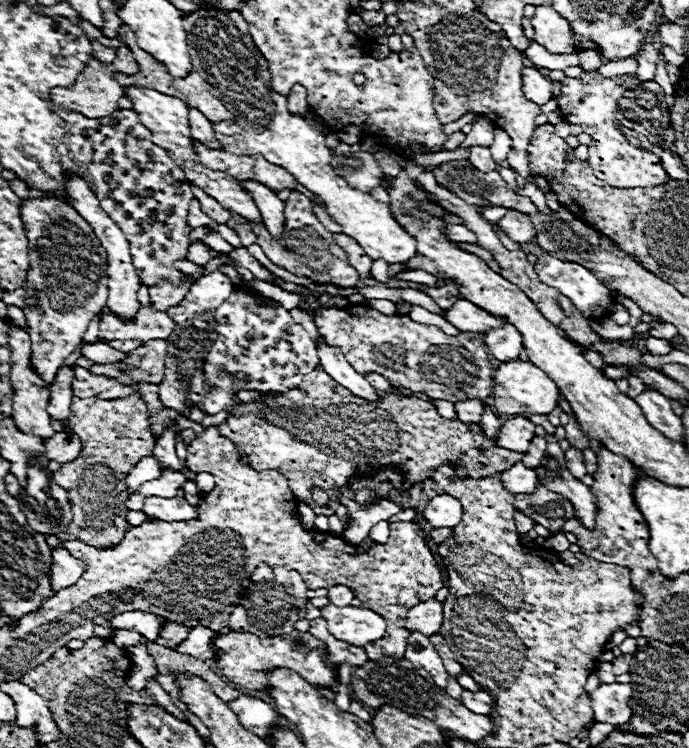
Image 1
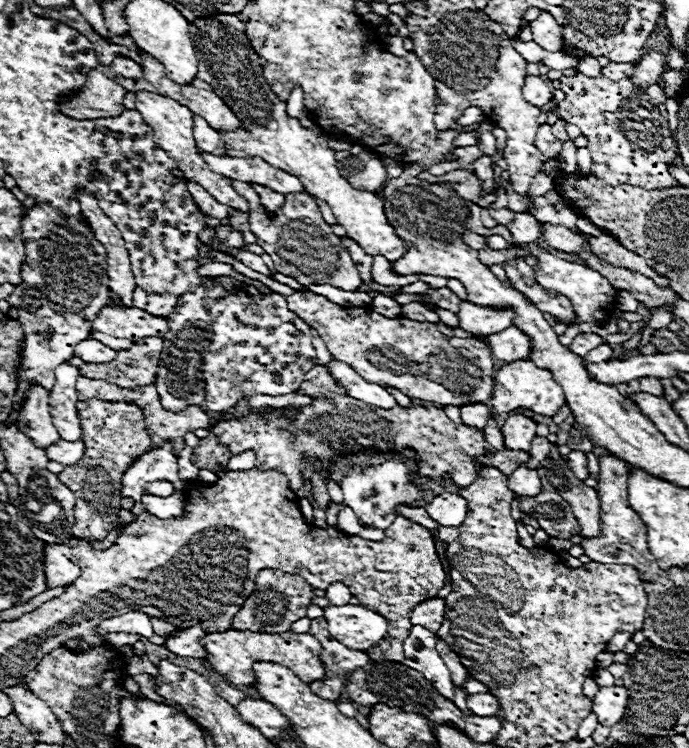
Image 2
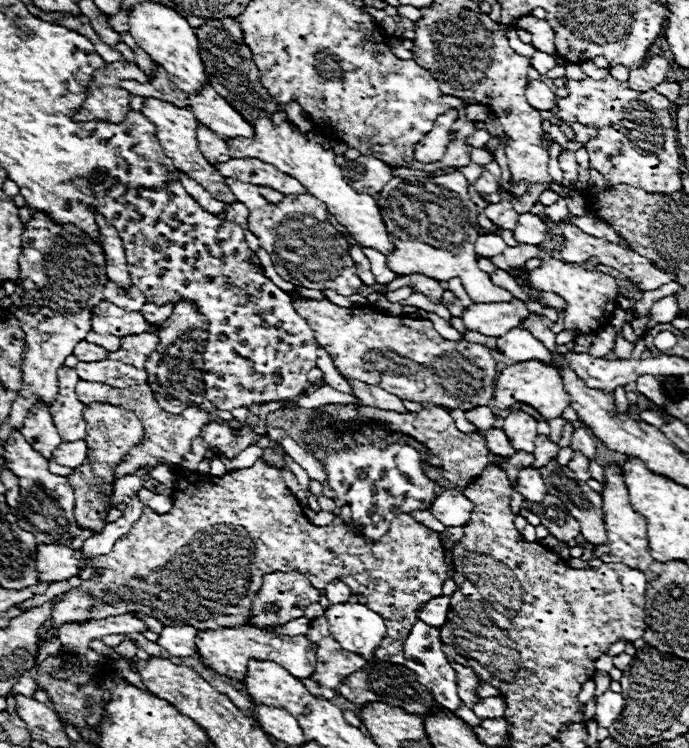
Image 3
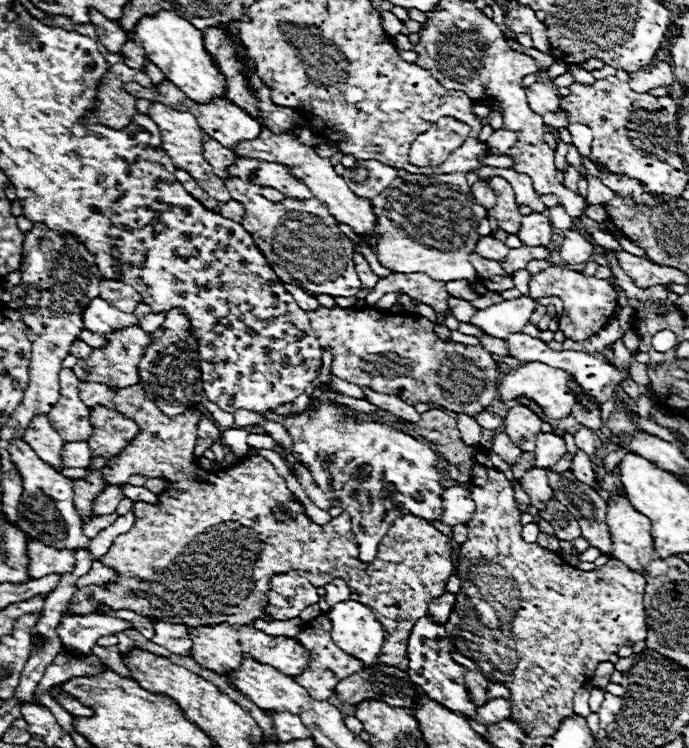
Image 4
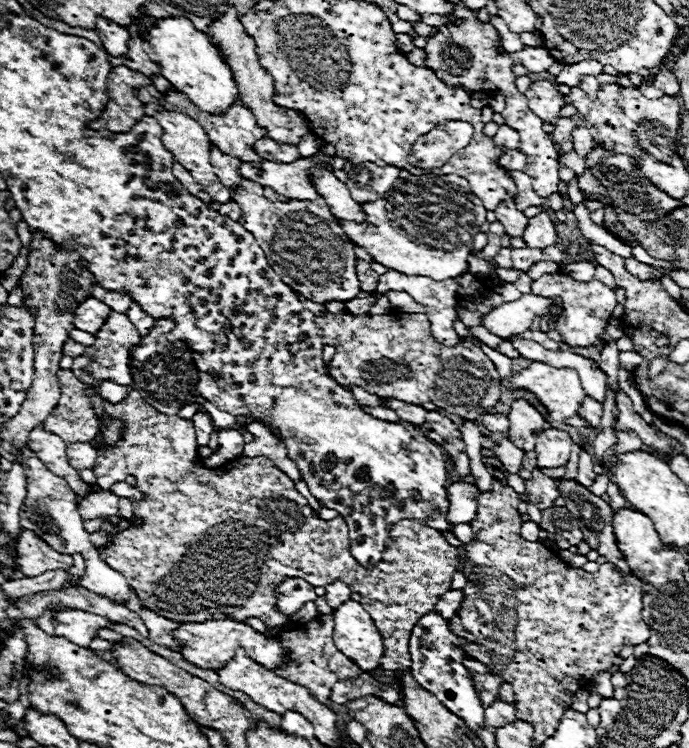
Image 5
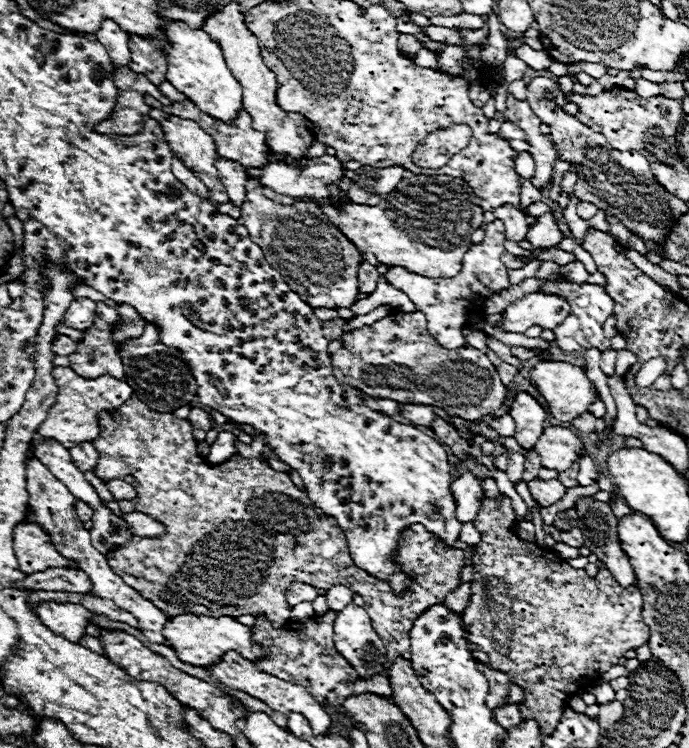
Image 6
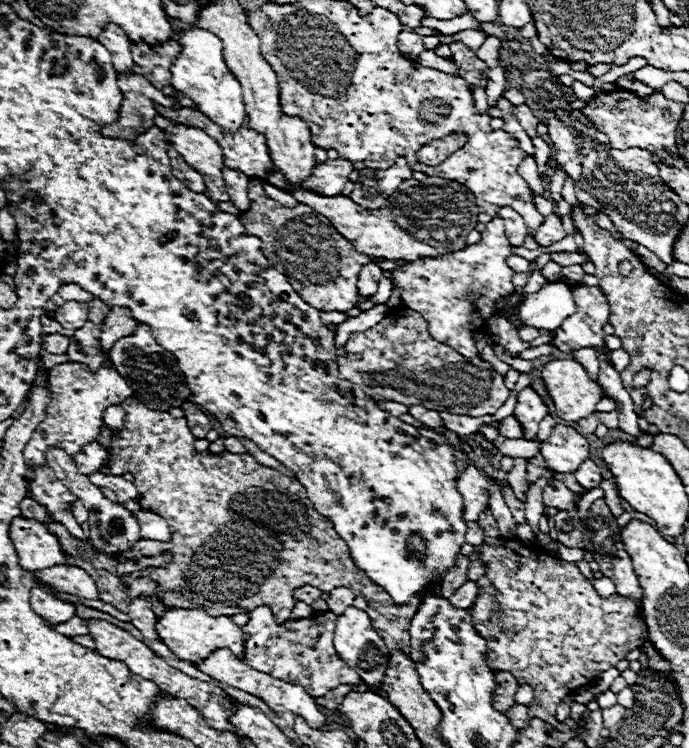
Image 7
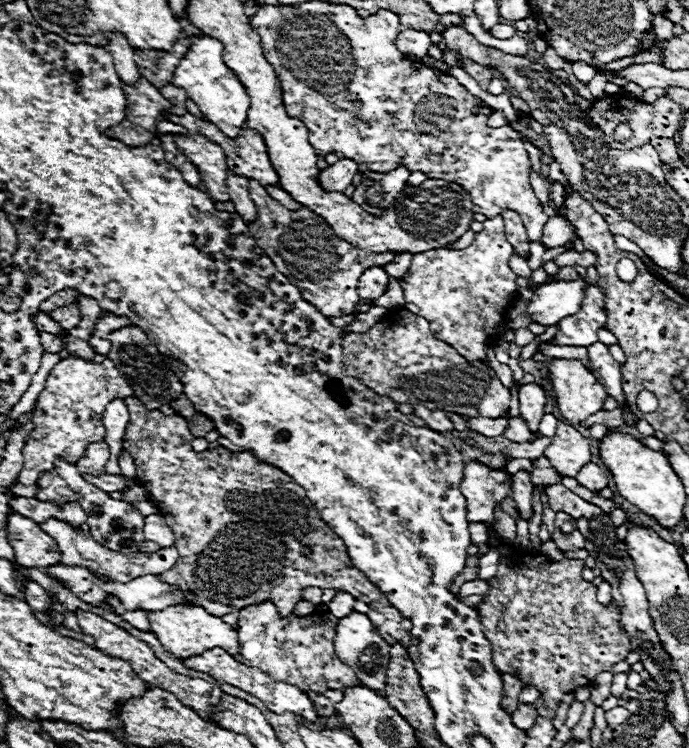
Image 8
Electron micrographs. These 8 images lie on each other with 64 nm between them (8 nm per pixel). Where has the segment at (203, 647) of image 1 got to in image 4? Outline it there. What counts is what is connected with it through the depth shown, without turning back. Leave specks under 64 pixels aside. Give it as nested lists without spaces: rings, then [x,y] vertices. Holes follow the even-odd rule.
[[[156,620],[154,624],[156,624],[156,634],[152,638],[154,644],[164,646],[172,654],[180,654],[180,656],[190,654],[192,640],[188,636],[188,626],[184,626],[184,624],[164,624],[160,620]]]

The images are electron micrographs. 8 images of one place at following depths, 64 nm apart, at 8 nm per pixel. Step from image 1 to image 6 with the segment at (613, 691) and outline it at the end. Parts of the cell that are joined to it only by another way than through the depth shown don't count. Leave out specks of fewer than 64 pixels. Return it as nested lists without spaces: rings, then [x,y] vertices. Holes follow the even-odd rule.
[[[612,700],[608,704],[600,704],[600,716],[598,716],[600,728],[608,728],[608,726],[616,724],[620,720],[622,712],[624,712],[624,706],[616,700]]]

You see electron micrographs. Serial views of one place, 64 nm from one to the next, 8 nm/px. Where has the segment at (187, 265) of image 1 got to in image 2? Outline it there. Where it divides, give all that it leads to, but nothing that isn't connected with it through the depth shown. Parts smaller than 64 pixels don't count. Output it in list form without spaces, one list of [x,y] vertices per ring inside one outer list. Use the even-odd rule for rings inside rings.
[[[212,262],[197,268],[197,274],[199,276],[228,276],[234,281],[238,281],[240,283],[247,283],[255,285],[262,294],[264,292],[270,292],[270,288],[266,286],[266,284],[262,284],[260,280],[250,279],[243,274],[237,272],[231,265],[221,263],[221,262]],[[294,292],[292,296],[286,296],[286,302],[288,302],[288,310],[296,312],[304,322],[308,322],[312,328],[318,330],[320,338],[324,340],[324,344],[328,346],[334,358],[350,364],[368,382],[376,382],[382,386],[386,384],[386,386],[398,388],[412,400],[428,400],[440,406],[446,406],[446,404],[464,406],[472,402],[486,402],[488,398],[492,398],[496,368],[494,368],[492,352],[488,344],[478,338],[448,338],[436,328],[436,324],[414,322],[404,316],[386,318],[374,312],[372,308],[344,308],[312,292]]]

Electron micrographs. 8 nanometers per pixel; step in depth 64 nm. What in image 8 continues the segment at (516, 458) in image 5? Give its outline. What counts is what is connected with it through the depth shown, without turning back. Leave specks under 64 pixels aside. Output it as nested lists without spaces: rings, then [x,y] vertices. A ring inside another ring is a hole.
[[[520,470],[520,472],[512,474],[512,498],[514,498],[522,518],[526,518],[526,520],[532,516],[532,504],[530,504],[530,500],[532,500],[532,486],[534,484],[530,482],[528,472]]]

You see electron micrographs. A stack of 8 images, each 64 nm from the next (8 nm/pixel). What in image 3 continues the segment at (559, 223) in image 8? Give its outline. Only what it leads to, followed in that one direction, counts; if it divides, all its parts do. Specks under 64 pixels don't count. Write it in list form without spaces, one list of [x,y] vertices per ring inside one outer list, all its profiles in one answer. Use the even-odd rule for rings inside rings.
[[[530,212],[520,214],[516,230],[514,230],[514,238],[520,244],[540,246],[548,238],[548,224],[542,218],[538,218],[538,216],[530,214]]]

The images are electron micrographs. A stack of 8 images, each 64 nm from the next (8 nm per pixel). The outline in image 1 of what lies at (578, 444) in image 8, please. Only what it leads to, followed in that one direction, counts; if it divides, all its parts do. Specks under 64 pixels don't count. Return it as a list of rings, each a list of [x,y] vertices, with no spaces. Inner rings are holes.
[[[534,436],[532,442],[530,442],[528,452],[526,452],[524,458],[522,458],[522,462],[524,462],[528,468],[536,468],[536,466],[540,464],[544,452],[546,452],[546,440],[544,440],[542,436]]]

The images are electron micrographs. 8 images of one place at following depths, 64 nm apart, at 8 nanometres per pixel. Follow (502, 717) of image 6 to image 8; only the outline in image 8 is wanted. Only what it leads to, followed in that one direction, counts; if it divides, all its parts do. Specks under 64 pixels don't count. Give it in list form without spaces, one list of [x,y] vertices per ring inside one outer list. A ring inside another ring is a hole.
[[[520,704],[520,706],[512,712],[512,722],[516,722],[516,726],[520,726],[522,730],[524,730],[524,726],[532,728],[536,718],[538,718],[538,712],[534,710],[532,704]]]

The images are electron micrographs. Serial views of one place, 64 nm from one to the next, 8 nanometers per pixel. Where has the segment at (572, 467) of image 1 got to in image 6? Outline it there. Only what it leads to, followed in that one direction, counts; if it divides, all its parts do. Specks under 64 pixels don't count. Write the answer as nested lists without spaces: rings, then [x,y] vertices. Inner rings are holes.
[[[582,456],[580,458],[580,470],[578,470],[578,484],[580,486],[590,486],[598,480],[598,468],[596,464],[592,462],[590,456]]]

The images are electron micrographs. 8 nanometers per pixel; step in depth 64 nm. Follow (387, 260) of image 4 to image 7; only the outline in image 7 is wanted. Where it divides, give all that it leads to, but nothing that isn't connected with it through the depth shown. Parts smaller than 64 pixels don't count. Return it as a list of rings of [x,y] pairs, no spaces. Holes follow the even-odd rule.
[[[296,188],[292,192],[292,196],[302,202],[302,204],[308,204],[312,206],[318,214],[324,214],[332,226],[352,242],[352,246],[356,250],[360,250],[362,254],[368,254],[368,256],[376,256],[376,258],[384,258],[384,260],[406,260],[408,264],[414,262],[414,260],[420,260],[420,258],[436,258],[436,256],[444,256],[444,254],[450,254],[446,250],[438,250],[434,246],[428,246],[424,242],[418,242],[414,240],[406,230],[402,230],[396,222],[394,222],[394,214],[390,208],[380,208],[380,210],[366,210],[358,204],[354,204],[348,196],[318,196],[314,192],[306,192],[306,190],[300,190]]]

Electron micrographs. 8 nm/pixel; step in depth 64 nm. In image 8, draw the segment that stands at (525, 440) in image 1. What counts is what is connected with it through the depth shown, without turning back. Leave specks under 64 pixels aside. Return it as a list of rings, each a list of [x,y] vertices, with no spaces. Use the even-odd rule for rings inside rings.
[[[538,384],[520,386],[520,392],[518,392],[520,418],[524,418],[526,426],[532,432],[538,430],[538,424],[540,424],[542,416],[546,414],[544,406],[546,406],[546,398],[544,398],[544,392],[542,392],[542,388]]]

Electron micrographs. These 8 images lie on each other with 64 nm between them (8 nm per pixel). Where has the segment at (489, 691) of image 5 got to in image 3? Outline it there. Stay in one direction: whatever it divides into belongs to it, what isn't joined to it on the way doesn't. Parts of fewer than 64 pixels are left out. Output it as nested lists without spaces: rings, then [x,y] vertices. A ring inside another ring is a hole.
[[[442,644],[442,650],[444,650],[448,662],[452,662],[454,670],[456,670],[458,696],[466,702],[466,706],[472,706],[478,700],[478,694],[474,692],[476,684],[480,682],[478,676],[474,674],[474,670],[470,666],[466,666],[466,658],[462,658],[460,654],[456,654],[456,650],[450,644]]]

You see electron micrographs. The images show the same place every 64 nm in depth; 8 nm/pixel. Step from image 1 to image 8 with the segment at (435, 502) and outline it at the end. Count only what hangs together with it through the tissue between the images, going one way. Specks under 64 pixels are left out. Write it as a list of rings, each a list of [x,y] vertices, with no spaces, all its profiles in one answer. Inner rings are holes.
[[[468,462],[460,492],[466,498],[468,522],[494,522],[496,502],[504,502],[510,496],[510,474],[504,470],[488,468],[482,462]]]

